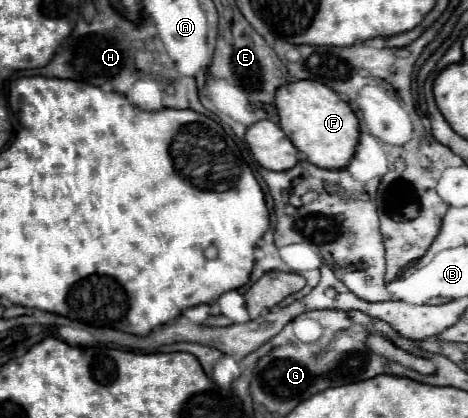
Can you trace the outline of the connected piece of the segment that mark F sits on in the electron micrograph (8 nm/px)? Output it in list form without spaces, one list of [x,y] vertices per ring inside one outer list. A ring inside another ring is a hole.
[[[314,80],[286,84],[276,92],[276,108],[280,116],[280,128],[308,162],[328,170],[342,170],[348,166],[360,136],[358,118],[332,88],[326,88]]]

